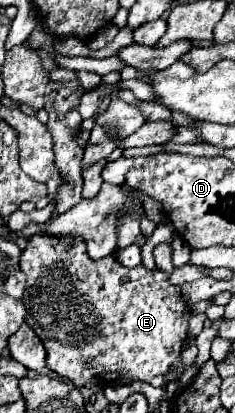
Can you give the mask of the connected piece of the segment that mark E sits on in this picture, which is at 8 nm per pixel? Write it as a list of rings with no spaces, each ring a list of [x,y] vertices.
[[[34,235],[28,239],[28,247],[24,249],[22,253],[22,259],[20,259],[20,267],[22,267],[22,273],[26,275],[26,295],[22,297],[22,303],[26,307],[26,323],[34,329],[34,333],[42,339],[44,347],[46,347],[46,363],[48,367],[58,373],[60,377],[66,377],[70,379],[74,385],[78,387],[84,387],[86,381],[98,377],[98,379],[106,379],[110,383],[116,383],[116,381],[128,381],[128,379],[140,379],[140,381],[146,381],[154,387],[160,387],[164,383],[164,377],[168,381],[174,381],[178,379],[176,371],[172,371],[172,363],[180,357],[180,349],[182,349],[182,343],[186,339],[186,333],[188,333],[188,319],[190,319],[190,309],[186,307],[184,299],[182,299],[182,293],[180,293],[180,287],[178,285],[170,285],[168,283],[168,277],[162,269],[146,269],[144,265],[138,265],[138,267],[124,267],[118,259],[116,259],[116,253],[110,253],[98,261],[90,259],[88,251],[86,251],[86,243],[82,243],[82,239],[78,237],[62,237],[62,239],[56,239],[52,235]]]

